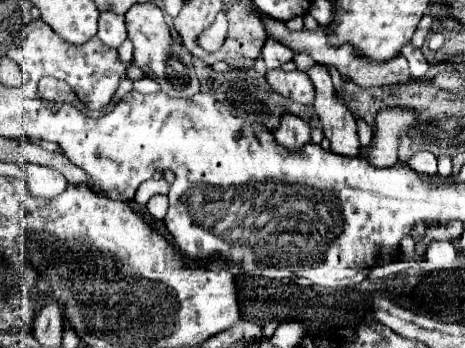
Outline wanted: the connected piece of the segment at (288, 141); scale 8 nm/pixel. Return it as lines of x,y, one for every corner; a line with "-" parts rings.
284,112
280,116
280,126
274,132
274,136
276,136
276,142
284,144
286,148
300,148
310,140
310,128
300,116

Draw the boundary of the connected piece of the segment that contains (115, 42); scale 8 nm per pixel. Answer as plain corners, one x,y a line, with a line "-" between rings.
100,12
100,24
98,24
98,38
110,46
118,48
126,40
126,22
124,16
114,12

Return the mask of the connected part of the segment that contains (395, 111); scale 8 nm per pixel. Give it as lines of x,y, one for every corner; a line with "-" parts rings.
386,106
376,112
376,132
372,136
370,146
362,146
358,158
368,160
376,168
388,168
398,162
398,144
400,136
408,132
416,120
418,112
404,106

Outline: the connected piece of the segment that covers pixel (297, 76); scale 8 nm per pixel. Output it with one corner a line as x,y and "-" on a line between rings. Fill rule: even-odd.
268,70
266,72
266,82
270,84
270,88
278,94
282,94
284,98
290,98
294,102
300,104
312,104
316,90
314,84
310,80
310,76
306,72
284,72
284,70

